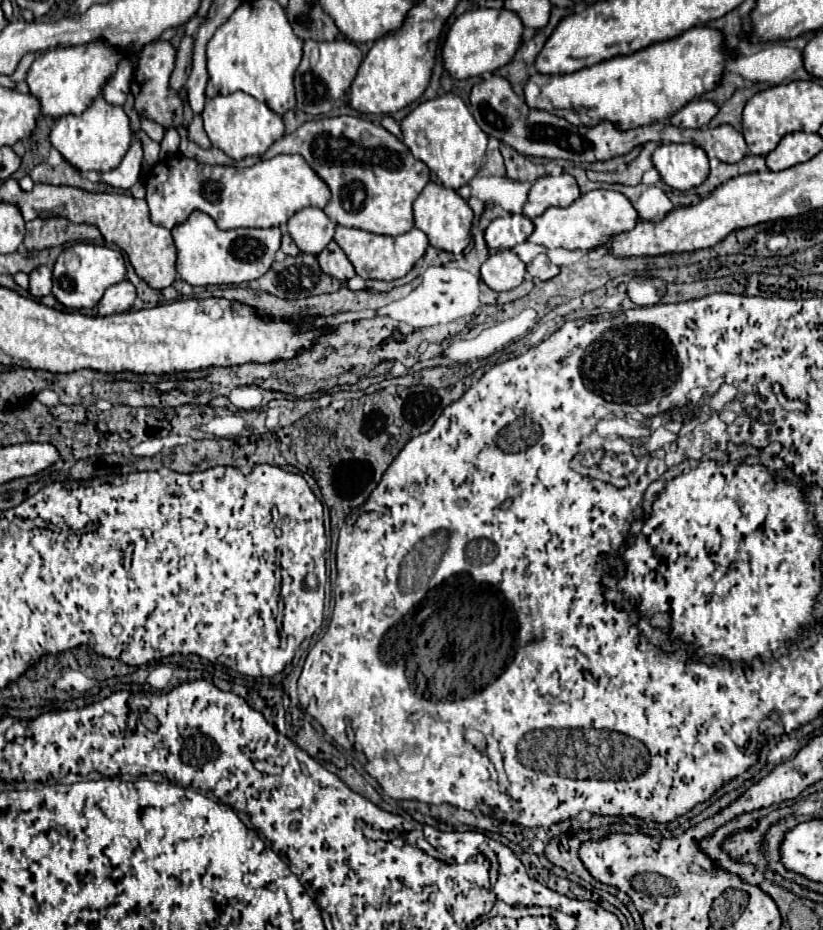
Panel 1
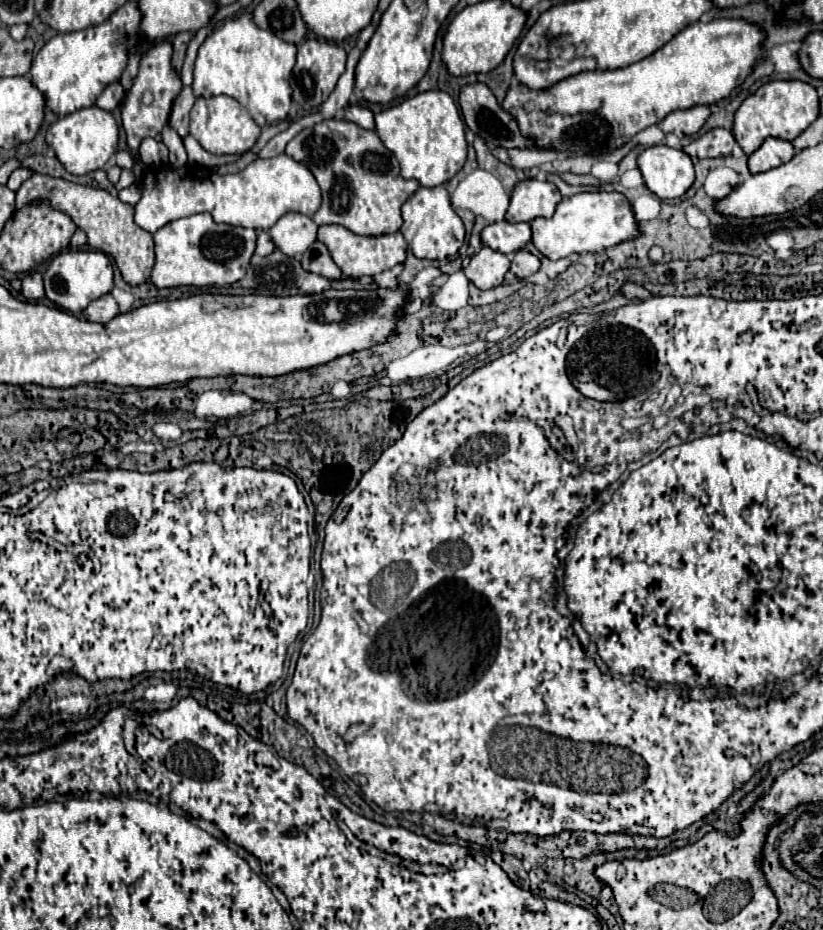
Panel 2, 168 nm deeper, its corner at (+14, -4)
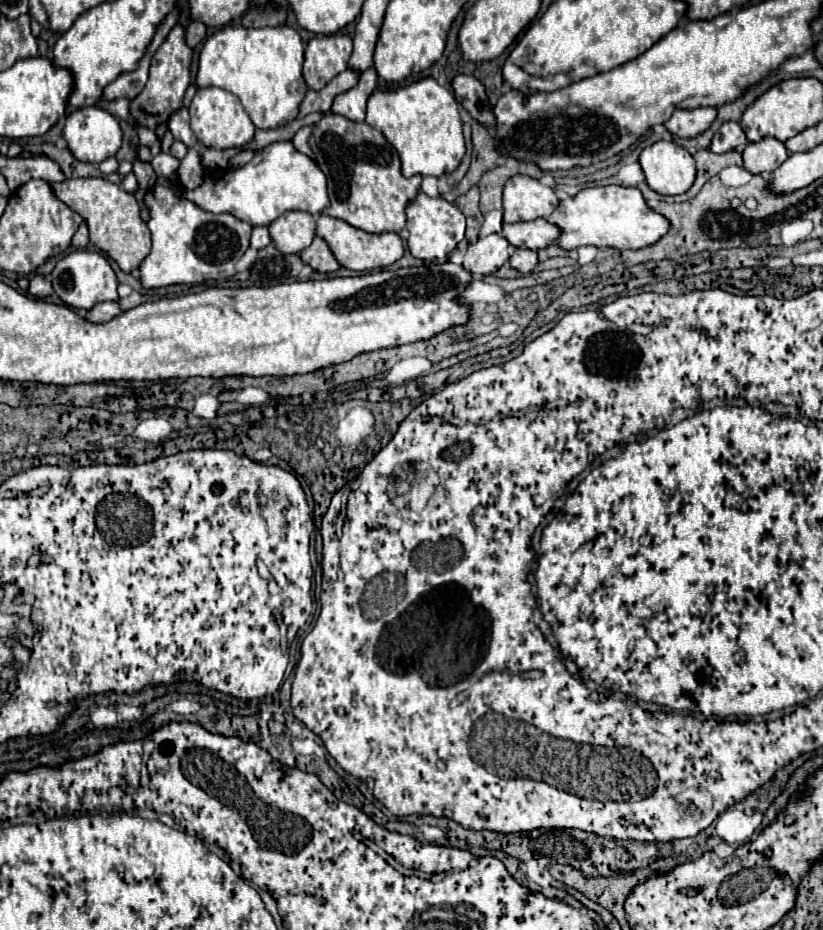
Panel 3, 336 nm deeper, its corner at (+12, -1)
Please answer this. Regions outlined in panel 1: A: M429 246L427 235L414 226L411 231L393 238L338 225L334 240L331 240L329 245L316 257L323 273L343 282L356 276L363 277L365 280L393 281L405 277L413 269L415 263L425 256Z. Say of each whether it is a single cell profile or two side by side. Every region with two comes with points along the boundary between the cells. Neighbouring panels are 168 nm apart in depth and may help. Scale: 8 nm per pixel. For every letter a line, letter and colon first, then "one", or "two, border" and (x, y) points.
A: two, border (334, 239), (336, 244), (346, 254), (356, 275)

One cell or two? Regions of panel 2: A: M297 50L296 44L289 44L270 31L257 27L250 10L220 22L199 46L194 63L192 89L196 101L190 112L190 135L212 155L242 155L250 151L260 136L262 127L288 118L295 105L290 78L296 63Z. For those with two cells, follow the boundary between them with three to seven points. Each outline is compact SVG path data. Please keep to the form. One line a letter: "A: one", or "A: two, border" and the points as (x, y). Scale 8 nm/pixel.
A: two, border (196, 98), (198, 96), (208, 97), (216, 94), (232, 96), (261, 128)

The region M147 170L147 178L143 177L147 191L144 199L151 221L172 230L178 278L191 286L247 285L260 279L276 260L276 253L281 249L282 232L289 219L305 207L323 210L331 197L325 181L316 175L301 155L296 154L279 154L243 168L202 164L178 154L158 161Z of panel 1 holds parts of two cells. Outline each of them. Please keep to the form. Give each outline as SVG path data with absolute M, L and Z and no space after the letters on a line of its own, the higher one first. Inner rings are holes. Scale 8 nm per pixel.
M178 154L158 161L147 170L147 178L143 177L147 191L144 199L151 221L170 230L187 221L193 211L207 213L222 231L269 227L285 229L286 223L297 211L305 207L323 210L331 197L325 181L316 175L301 155L296 154L279 154L243 168L202 164Z
M193 211L187 221L172 230L177 250L178 278L191 286L247 285L271 269L276 253L281 249L283 230L269 227L222 231L207 213Z

